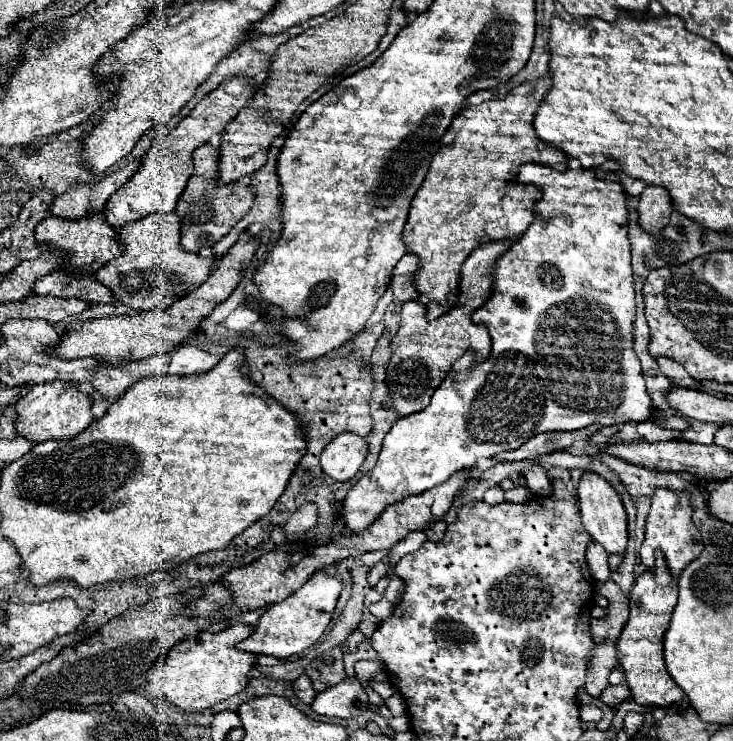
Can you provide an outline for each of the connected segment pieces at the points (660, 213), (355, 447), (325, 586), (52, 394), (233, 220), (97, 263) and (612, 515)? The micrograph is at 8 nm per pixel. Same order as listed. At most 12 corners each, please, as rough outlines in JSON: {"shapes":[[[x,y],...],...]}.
{"shapes":[[[647,186],[637,222],[645,232],[663,230],[673,212],[665,188]],[[345,432],[325,446],[321,468],[347,482],[367,456],[365,438]],[[315,572],[237,644],[279,660],[329,626],[341,580]],[[77,382],[33,384],[17,434],[73,438],[95,420]],[[217,148],[193,154],[177,202],[181,244],[213,246],[249,212],[251,186],[219,186]],[[101,212],[47,216],[41,246],[69,250],[69,270],[97,272],[123,254],[119,230]],[[595,472],[577,486],[581,518],[609,554],[627,546],[627,514]]]}

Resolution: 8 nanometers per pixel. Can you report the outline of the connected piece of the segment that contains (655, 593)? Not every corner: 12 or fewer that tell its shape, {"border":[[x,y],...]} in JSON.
{"border":[[665,556],[637,576],[617,656],[637,704],[669,708],[683,690],[663,660],[677,604]]}

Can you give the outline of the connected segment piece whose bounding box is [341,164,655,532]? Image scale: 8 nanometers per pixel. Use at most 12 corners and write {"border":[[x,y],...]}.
{"border":[[627,196],[543,198],[473,312],[491,354],[399,418],[381,510],[541,432],[649,422]]}

